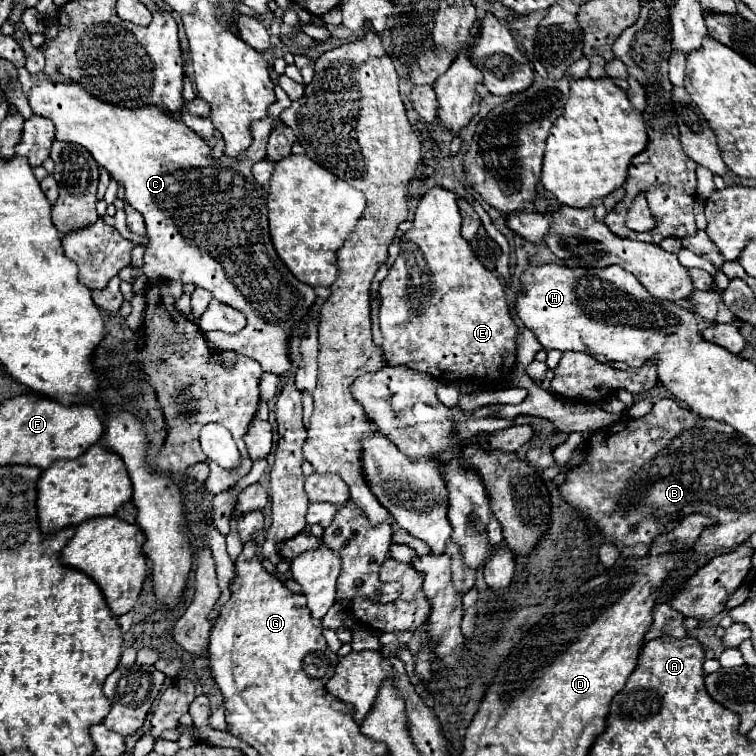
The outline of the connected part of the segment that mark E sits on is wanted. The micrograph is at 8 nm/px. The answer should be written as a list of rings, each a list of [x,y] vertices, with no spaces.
[[[434,187],[420,199],[420,205],[414,213],[414,227],[400,241],[400,255],[394,261],[394,265],[390,267],[388,277],[380,283],[380,301],[382,301],[382,305],[380,305],[378,321],[380,321],[380,331],[382,331],[382,337],[384,337],[382,351],[384,351],[384,357],[386,357],[388,365],[392,365],[392,367],[404,365],[404,367],[410,367],[410,369],[416,369],[416,371],[422,371],[422,373],[430,373],[438,381],[466,381],[466,379],[496,381],[496,379],[506,379],[510,375],[512,367],[516,365],[516,325],[512,321],[508,299],[506,299],[502,283],[498,281],[498,277],[492,271],[488,271],[476,259],[468,241],[462,239],[460,221],[462,221],[462,217],[460,217],[458,205],[456,205],[456,195],[452,191],[444,191],[442,187]]]

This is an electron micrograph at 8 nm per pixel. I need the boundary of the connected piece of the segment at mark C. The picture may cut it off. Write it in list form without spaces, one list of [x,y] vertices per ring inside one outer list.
[[[40,79],[40,81],[30,89],[30,93],[28,93],[28,103],[30,103],[34,115],[46,117],[46,119],[50,119],[50,121],[54,123],[54,127],[56,127],[56,139],[58,139],[58,141],[82,145],[82,147],[94,157],[94,161],[96,161],[98,165],[102,165],[118,185],[122,185],[124,195],[126,195],[126,203],[132,205],[136,211],[140,211],[140,213],[144,215],[146,235],[148,235],[148,239],[150,239],[150,245],[148,245],[148,249],[146,249],[146,253],[144,253],[144,275],[148,277],[150,283],[160,283],[160,281],[170,281],[170,279],[182,281],[182,283],[194,283],[194,285],[198,285],[198,287],[208,289],[218,301],[228,303],[228,305],[232,305],[234,309],[238,309],[238,311],[242,311],[242,313],[246,315],[248,325],[246,325],[240,333],[236,333],[236,335],[204,333],[204,337],[206,337],[206,341],[210,343],[210,347],[212,347],[214,351],[236,351],[236,353],[240,353],[240,355],[246,355],[246,357],[258,361],[260,367],[262,367],[266,373],[274,373],[274,375],[284,375],[284,373],[288,373],[290,367],[292,367],[292,365],[290,365],[290,359],[288,359],[288,355],[286,355],[288,337],[290,337],[290,333],[292,333],[292,327],[308,313],[310,305],[312,305],[314,299],[316,299],[316,293],[314,293],[314,289],[312,289],[310,285],[294,279],[292,273],[288,271],[288,267],[280,261],[278,253],[274,251],[274,245],[272,245],[272,239],[270,239],[270,233],[268,233],[268,209],[266,209],[266,195],[268,195],[268,193],[264,191],[262,185],[256,183],[256,179],[252,177],[252,171],[250,171],[252,165],[254,165],[256,161],[262,161],[264,155],[266,155],[266,143],[268,143],[268,135],[270,135],[270,131],[272,131],[272,117],[268,115],[264,121],[256,121],[256,123],[254,123],[254,127],[252,127],[254,143],[250,145],[250,149],[248,149],[246,153],[240,153],[236,159],[232,159],[232,157],[212,159],[212,157],[210,157],[210,147],[204,143],[202,137],[198,137],[198,135],[196,135],[192,129],[188,129],[182,121],[172,119],[170,115],[166,115],[164,111],[160,111],[160,109],[154,107],[154,105],[138,107],[138,109],[118,107],[118,105],[110,105],[110,103],[98,99],[98,97],[92,97],[92,95],[90,95],[86,89],[82,89],[78,83],[70,83],[70,85],[68,85],[68,83],[54,83],[54,81],[50,81],[50,79]]]

